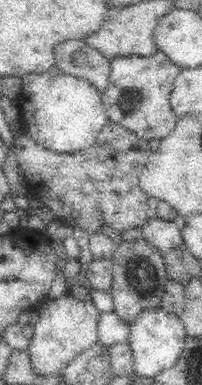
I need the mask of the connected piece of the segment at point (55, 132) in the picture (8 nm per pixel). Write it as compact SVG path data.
M57 66L42 73L25 73L20 77L22 79L20 95L23 96L23 100L19 104L25 105L26 111L23 115L26 116L27 133L44 148L69 154L84 150L94 144L103 128L110 122L102 94L89 80L75 76L73 73L66 73Z

